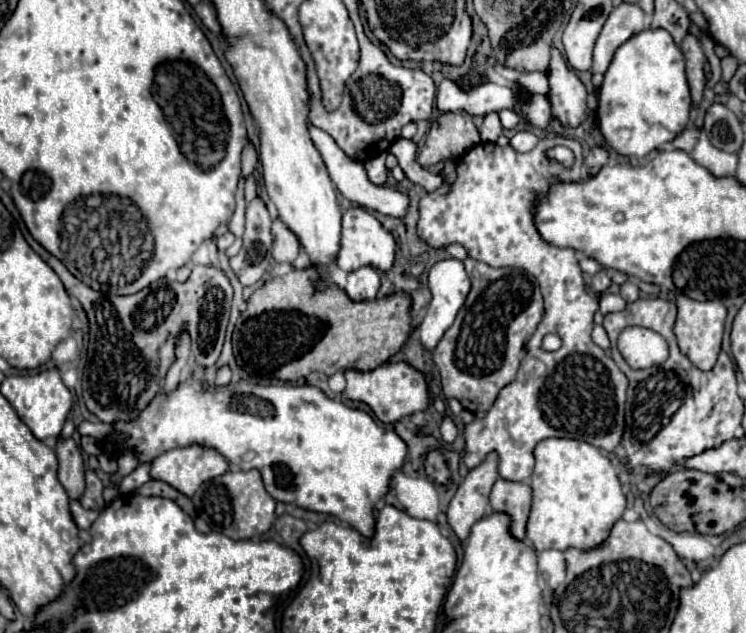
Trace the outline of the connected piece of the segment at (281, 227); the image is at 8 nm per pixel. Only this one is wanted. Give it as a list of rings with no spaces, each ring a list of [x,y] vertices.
[[[280,219],[272,223],[272,237],[274,237],[274,249],[272,249],[274,261],[276,263],[294,263],[300,251],[300,243],[296,235]]]

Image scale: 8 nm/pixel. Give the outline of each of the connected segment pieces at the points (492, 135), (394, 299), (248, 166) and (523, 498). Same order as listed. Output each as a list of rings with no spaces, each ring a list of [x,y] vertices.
[[[488,113],[488,115],[484,117],[482,127],[480,127],[482,143],[494,143],[500,133],[502,133],[502,127],[500,127],[500,117],[498,117],[498,113]]]
[[[292,269],[290,273],[266,281],[260,289],[248,299],[246,311],[240,313],[232,337],[232,349],[236,363],[258,383],[278,381],[298,381],[308,373],[334,375],[338,371],[372,371],[378,365],[386,363],[408,339],[410,331],[410,297],[408,295],[390,295],[384,299],[374,299],[366,303],[354,303],[348,295],[334,287],[316,287],[316,271],[312,269]]]
[[[248,141],[246,147],[242,149],[242,175],[244,175],[244,177],[248,177],[248,175],[254,171],[256,161],[258,161],[256,149],[254,149],[254,145]]]
[[[498,479],[492,487],[490,503],[494,511],[506,511],[512,517],[512,535],[516,539],[524,539],[526,521],[532,505],[532,489],[522,481],[506,481]]]

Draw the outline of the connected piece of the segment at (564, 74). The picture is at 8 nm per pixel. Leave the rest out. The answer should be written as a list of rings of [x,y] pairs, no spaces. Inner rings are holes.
[[[552,49],[548,81],[552,115],[564,125],[580,125],[586,117],[586,89],[582,83],[574,83],[572,71],[566,69],[562,55],[556,49]]]

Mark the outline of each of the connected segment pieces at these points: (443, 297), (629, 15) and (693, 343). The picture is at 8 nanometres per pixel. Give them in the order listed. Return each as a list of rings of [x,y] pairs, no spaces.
[[[444,259],[432,265],[428,273],[428,287],[432,291],[432,303],[420,323],[420,341],[426,349],[434,349],[438,345],[438,339],[442,339],[442,331],[454,323],[454,315],[458,313],[458,307],[466,301],[466,291],[470,291],[470,279],[466,279],[466,271],[462,267],[460,259]]]
[[[620,3],[608,17],[596,47],[594,47],[594,71],[604,73],[614,57],[614,51],[628,41],[634,33],[644,29],[644,11],[636,3]]]
[[[686,295],[678,297],[678,319],[676,319],[676,339],[680,353],[686,355],[698,369],[710,371],[716,363],[716,357],[720,353],[722,335],[724,335],[724,321],[726,321],[726,307],[720,301],[694,301]]]

